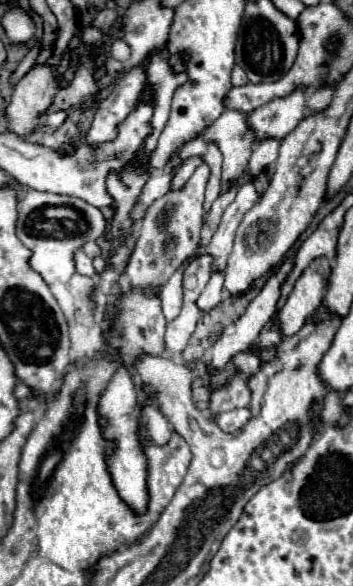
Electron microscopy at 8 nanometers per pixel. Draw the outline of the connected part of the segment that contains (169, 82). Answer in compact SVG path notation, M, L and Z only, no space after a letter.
M166 46L156 50L150 60L148 60L148 86L154 90L156 102L154 102L154 116L152 116L152 128L154 132L144 140L142 150L138 154L138 158L144 162L146 156L156 148L156 140L158 134L162 132L162 128L168 122L170 116L170 102L172 102L172 94L178 86L182 86L186 82L186 74L174 74L172 68L168 66L168 50Z

